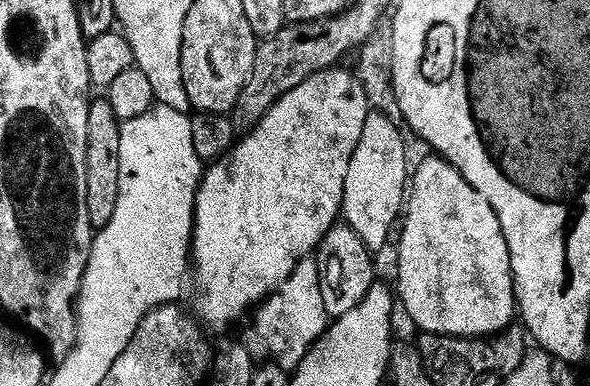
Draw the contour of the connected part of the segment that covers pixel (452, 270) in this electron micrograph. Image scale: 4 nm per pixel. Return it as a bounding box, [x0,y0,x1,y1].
[397,157,517,339]

